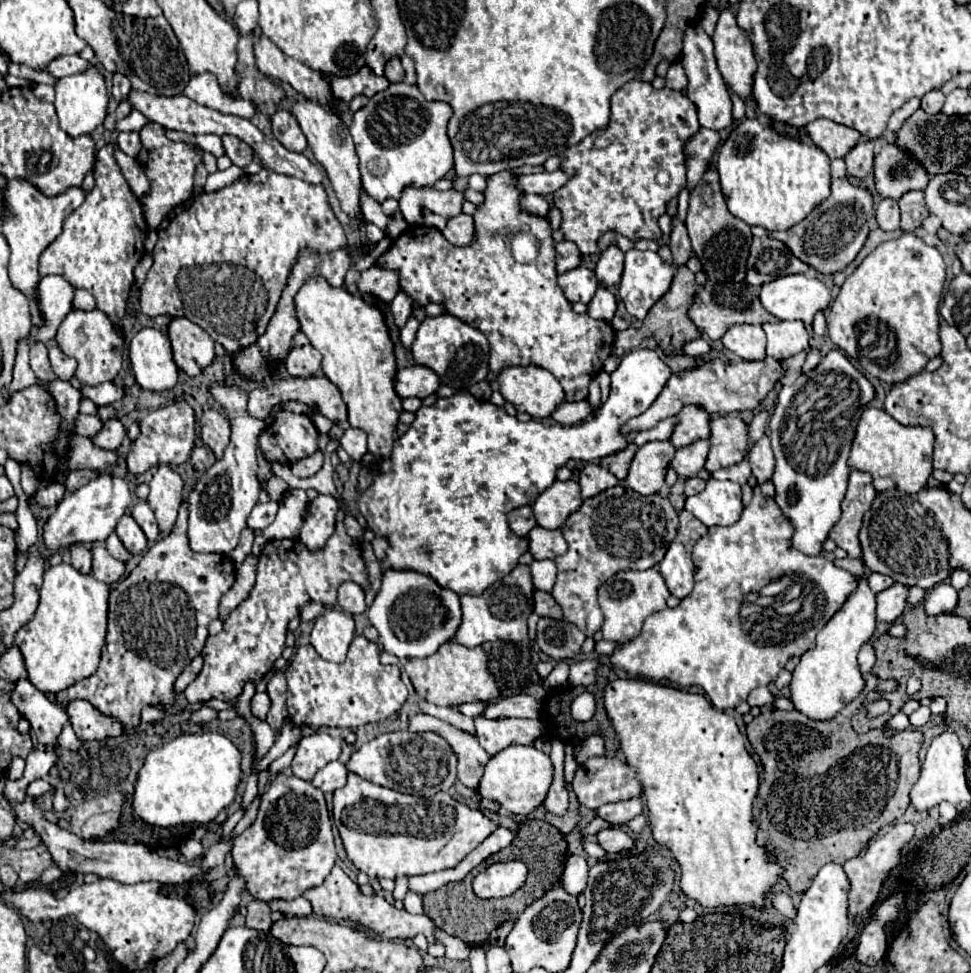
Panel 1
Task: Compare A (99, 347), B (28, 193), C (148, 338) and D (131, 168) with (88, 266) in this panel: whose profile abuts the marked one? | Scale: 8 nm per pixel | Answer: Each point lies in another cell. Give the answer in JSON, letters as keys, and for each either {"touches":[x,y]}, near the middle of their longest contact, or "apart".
{"A":{"touches":[106,316]},"B":{"touches":[59,235]},"C":"apart","D":{"touches":[122,174]}}

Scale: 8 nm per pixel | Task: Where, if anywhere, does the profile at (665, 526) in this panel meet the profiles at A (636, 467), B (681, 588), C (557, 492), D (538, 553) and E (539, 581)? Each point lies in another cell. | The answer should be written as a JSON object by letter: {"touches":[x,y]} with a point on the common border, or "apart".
{"A":{"touches":[637,491]},"B":{"touches":[672,540]},"C":{"touches":[572,512]},"D":{"touches":[566,543]},"E":{"touches":[556,575]}}

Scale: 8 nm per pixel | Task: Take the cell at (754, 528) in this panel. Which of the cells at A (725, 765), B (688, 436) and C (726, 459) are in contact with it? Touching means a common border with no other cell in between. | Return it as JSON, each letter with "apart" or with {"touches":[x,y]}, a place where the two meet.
{"A":{"touches":[657,681]},"B":"apart","C":"apart"}

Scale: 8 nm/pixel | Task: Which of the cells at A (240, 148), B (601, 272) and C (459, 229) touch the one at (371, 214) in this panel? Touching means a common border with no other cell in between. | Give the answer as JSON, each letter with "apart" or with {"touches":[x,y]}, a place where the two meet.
{"A":"apart","B":"apart","C":"apart"}

